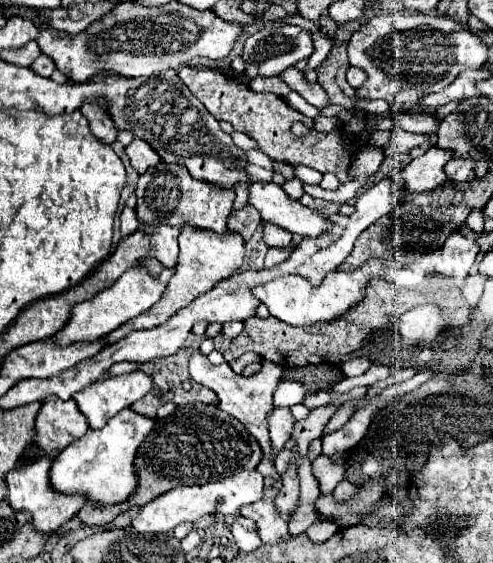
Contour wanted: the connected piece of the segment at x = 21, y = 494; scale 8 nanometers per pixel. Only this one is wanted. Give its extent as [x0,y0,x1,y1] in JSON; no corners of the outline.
[7,453,85,535]

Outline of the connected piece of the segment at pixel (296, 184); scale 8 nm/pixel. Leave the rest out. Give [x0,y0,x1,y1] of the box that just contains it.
[283,179,303,199]

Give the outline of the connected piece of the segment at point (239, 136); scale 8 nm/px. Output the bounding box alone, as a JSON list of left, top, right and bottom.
[231,131,257,151]

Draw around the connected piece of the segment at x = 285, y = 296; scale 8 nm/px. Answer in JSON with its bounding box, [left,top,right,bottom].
[253,259,383,327]

